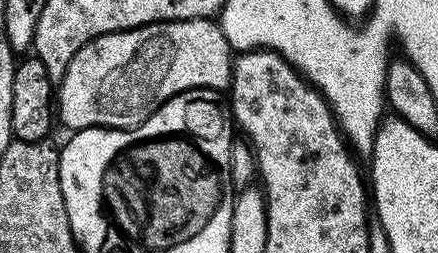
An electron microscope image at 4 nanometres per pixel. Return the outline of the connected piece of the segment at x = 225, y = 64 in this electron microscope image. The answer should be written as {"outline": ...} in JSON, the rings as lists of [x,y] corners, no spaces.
{"outline":[[[187,18],[177,22],[151,22],[133,30],[119,30],[98,36],[83,46],[70,60],[64,77],[58,82],[58,118],[73,131],[88,126],[127,130],[140,125],[175,94],[187,90],[227,91],[232,84],[234,51],[222,32],[219,21],[212,18]]]}

